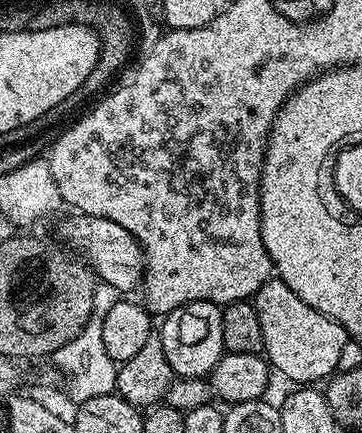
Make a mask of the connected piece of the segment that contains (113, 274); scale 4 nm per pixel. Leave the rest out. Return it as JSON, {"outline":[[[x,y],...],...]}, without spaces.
{"outline":[[[71,213],[71,216],[60,225],[59,235],[68,243],[64,244],[72,252],[82,256],[86,266],[95,272],[96,280],[100,284],[108,283],[113,290],[123,291],[119,293],[131,293],[127,291],[133,290],[134,287],[136,290],[142,284],[143,250],[133,237],[133,233],[129,233],[129,229],[121,229],[117,221],[109,221],[105,217]]]}

